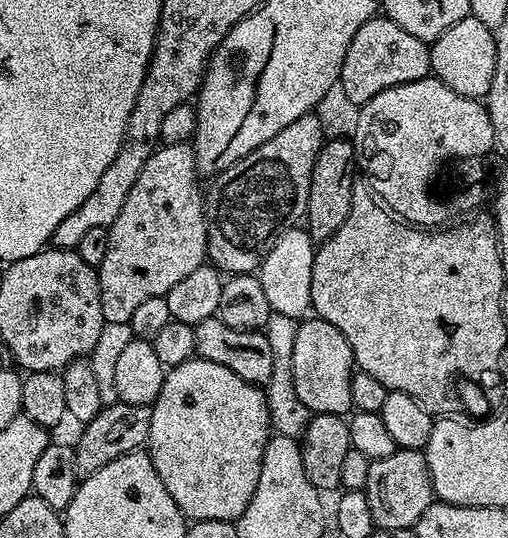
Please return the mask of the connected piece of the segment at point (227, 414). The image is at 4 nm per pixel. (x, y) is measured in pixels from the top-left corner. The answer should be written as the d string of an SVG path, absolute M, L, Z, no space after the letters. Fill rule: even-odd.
M191 358L180 365L169 367L165 371L162 390L150 407L152 417L150 418L146 451L152 457L154 470L158 470L158 478L162 478L162 486L166 486L166 490L170 490L170 498L174 498L174 502L189 521L216 519L235 522L242 514L242 510L246 510L246 506L250 506L250 498L254 498L254 490L258 486L258 474L262 474L262 458L264 457L266 442L272 428L271 414L267 408L265 389L251 384L250 381L244 381L234 371L228 369L226 366L219 365L218 362Z

